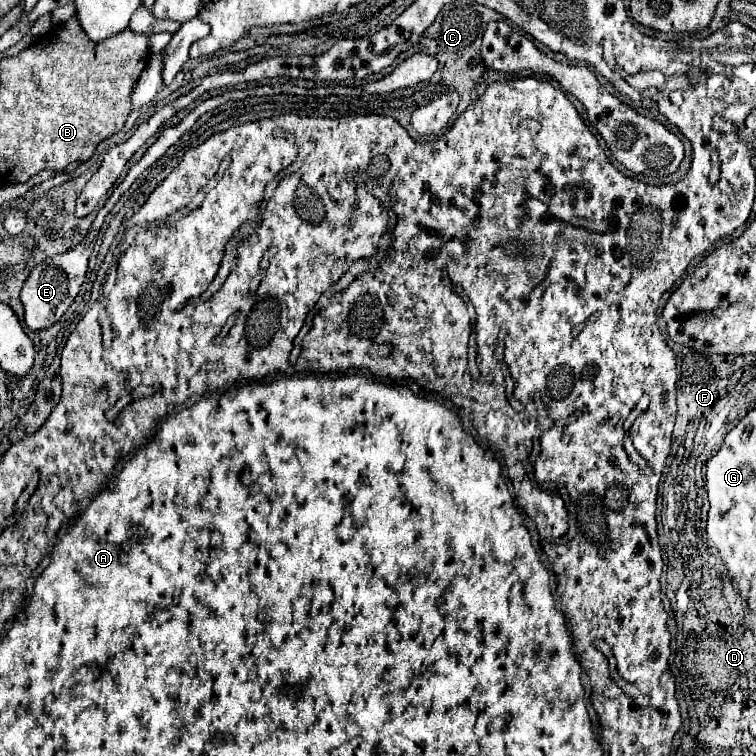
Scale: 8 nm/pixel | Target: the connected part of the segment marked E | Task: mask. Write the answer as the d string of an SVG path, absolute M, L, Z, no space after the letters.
M81 242L79 246L75 246L63 254L47 258L45 262L37 264L31 270L31 274L25 280L23 290L21 290L21 302L23 302L23 310L25 310L27 328L43 330L47 326L53 326L63 316L63 312L73 302L73 298L79 294L79 288L85 280L89 254L91 254L91 248Z

